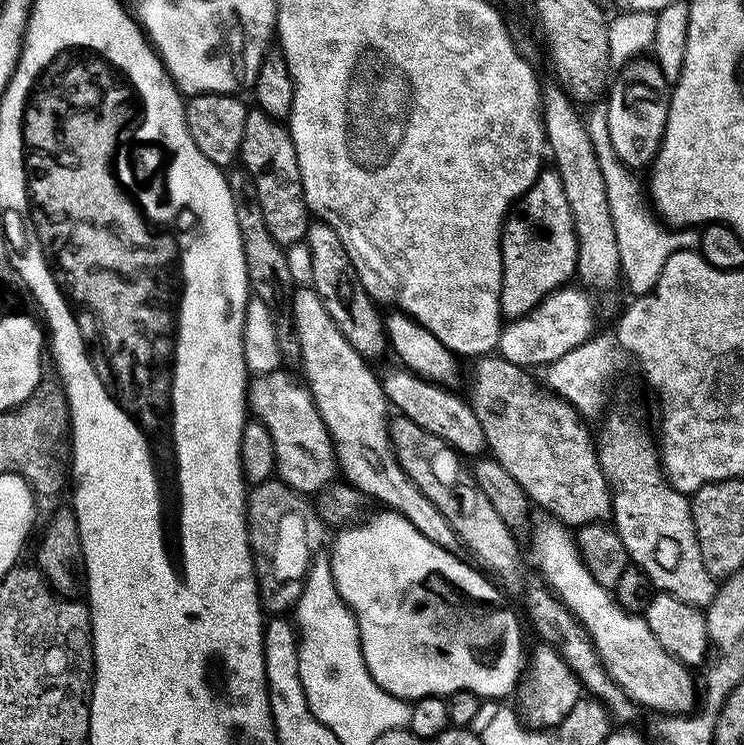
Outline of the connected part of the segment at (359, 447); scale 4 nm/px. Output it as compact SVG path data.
M300 286L293 291L292 321L300 343L300 360L302 365L304 364L305 377L303 376L303 379L314 398L318 414L322 414L322 422L332 439L332 449L336 455L339 475L352 487L358 489L369 501L377 500L378 503L385 504L382 505L385 509L402 514L414 526L414 530L418 530L418 534L426 534L426 538L430 538L434 546L442 546L442 550L447 552L459 553L462 545L456 537L456 531L450 526L450 522L446 522L442 510L438 510L438 506L434 506L434 502L430 502L430 498L426 498L426 494L422 494L422 490L414 486L410 474L402 470L394 454L388 433L390 405L384 393L381 377L372 373L373 365L360 356L358 350L354 350L350 342L346 342L346 338L342 338L342 330L334 326L334 318L330 318L326 306L322 306L322 298L318 298L318 294L312 287Z

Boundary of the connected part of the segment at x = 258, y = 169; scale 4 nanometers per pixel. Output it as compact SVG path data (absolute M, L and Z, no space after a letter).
M249 110L246 114L246 126L242 129L242 146L240 147L239 163L250 174L254 182L254 190L258 190L258 203L262 206L262 218L266 218L266 226L270 234L281 244L299 244L307 237L310 223L308 204L304 201L302 190L302 174L298 170L298 154L294 150L292 133L281 121L275 120L270 114L259 110Z

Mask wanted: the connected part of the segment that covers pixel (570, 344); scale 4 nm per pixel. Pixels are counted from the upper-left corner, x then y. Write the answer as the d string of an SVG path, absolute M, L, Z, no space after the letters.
M565 286L557 292L551 292L530 314L520 316L517 320L508 320L500 330L499 355L512 364L529 366L535 362L536 356L555 358L593 339L597 331L592 321L596 316L596 308L583 287L572 287Z

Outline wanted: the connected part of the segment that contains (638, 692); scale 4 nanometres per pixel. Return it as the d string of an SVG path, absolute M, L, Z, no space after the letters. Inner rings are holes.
M544 518L534 530L532 536L532 560L535 566L542 572L543 583L553 592L564 592L568 596L565 608L580 622L580 627L585 628L592 644L596 647L596 653L600 655L600 661L608 671L615 684L626 693L633 704L644 708L657 708L660 714L684 714L689 711L692 704L692 695L697 695L698 684L692 681L689 665L684 664L676 656L671 656L654 638L654 634L648 626L647 619L643 615L632 615L624 611L617 602L613 593L594 581L594 576L586 569L577 550L573 533L560 521Z

